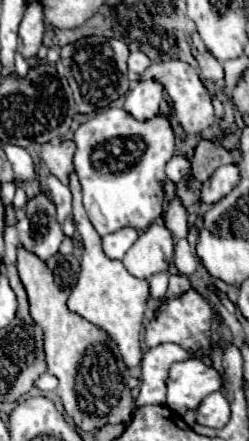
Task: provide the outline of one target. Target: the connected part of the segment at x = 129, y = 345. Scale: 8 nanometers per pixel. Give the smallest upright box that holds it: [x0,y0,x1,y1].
[67,174,149,366]

